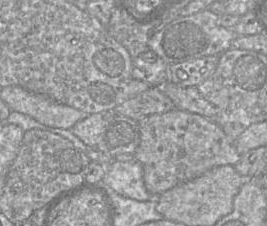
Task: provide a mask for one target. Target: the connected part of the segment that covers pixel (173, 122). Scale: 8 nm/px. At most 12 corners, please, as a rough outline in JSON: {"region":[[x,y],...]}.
{"region":[[175,107],[138,122],[154,197],[241,159],[218,123]]}

